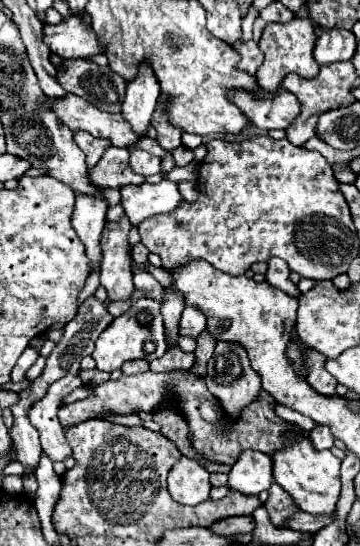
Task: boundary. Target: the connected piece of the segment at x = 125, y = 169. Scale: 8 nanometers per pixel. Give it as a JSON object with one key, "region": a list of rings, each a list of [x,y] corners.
{"region":[[[109,146],[97,166],[89,170],[89,182],[105,188],[123,188],[127,184],[143,184],[145,178],[129,168],[129,150]]]}

